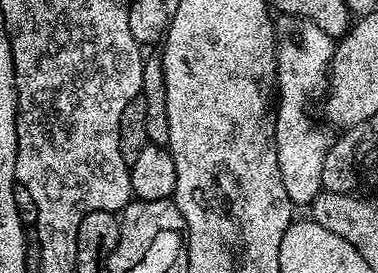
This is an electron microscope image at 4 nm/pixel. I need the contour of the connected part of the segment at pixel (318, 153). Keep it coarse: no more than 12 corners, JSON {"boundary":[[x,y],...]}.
{"boundary":[[301,24],[276,51],[274,124],[293,206],[320,194],[330,137],[308,108],[330,84],[334,38]]}

